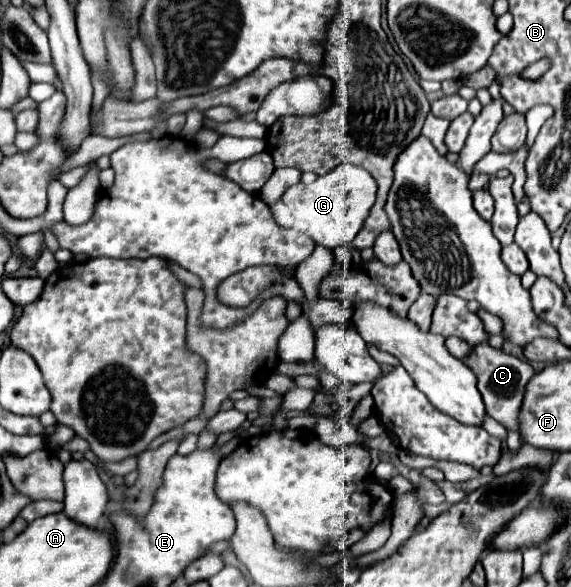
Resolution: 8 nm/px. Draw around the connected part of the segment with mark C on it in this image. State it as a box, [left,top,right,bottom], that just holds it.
[462,343,534,433]

